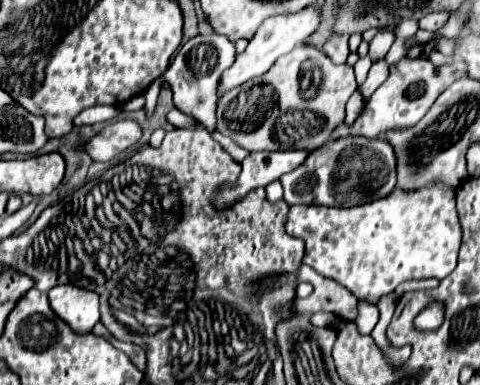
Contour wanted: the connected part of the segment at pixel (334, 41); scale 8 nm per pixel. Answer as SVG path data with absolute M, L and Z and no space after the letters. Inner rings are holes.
M332 35L322 49L334 63L346 63L346 57L350 53L348 51L348 35Z

